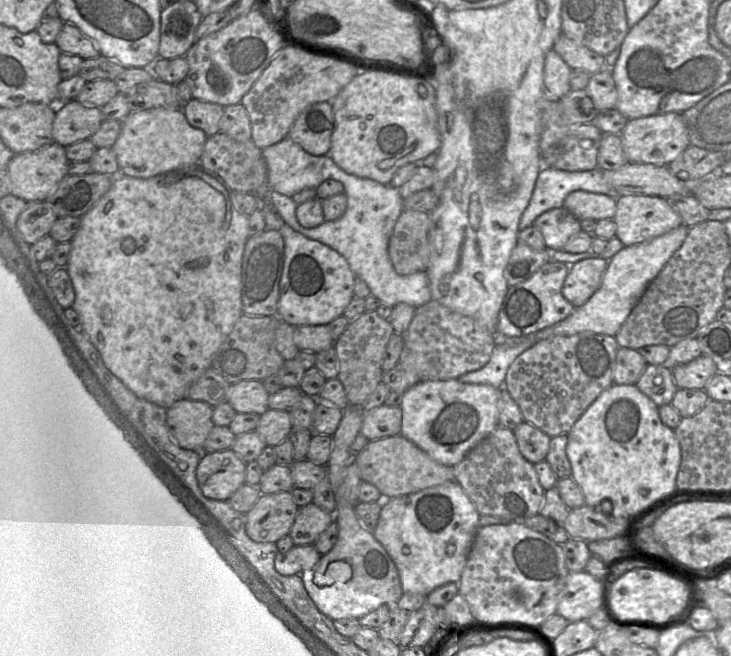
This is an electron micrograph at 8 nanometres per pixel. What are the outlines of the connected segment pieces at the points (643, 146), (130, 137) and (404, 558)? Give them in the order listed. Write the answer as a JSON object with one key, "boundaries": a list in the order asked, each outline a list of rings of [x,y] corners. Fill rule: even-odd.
{"boundaries":[[[[679,112],[630,119],[619,135],[628,163],[668,166],[690,145],[688,130]]],[[[153,108],[130,112],[122,120],[121,132],[112,149],[119,164],[119,175],[151,178],[159,174],[200,164],[208,136],[191,126],[182,108]]],[[[448,481],[416,493],[384,498],[372,533],[395,564],[403,593],[428,595],[445,584],[459,583],[479,528],[479,519],[479,512],[463,488],[456,481]]]]}

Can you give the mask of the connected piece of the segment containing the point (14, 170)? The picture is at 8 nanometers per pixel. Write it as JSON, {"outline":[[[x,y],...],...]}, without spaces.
{"outline":[[[53,142],[36,151],[14,154],[8,164],[8,180],[10,194],[26,202],[45,201],[56,189],[62,179],[68,175],[70,160],[65,147]]]}

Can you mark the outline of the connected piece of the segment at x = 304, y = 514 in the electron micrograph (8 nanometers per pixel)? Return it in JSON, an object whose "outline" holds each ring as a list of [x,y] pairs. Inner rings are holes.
{"outline":[[[311,502],[299,507],[289,536],[294,545],[314,545],[320,534],[334,521],[334,515]]]}

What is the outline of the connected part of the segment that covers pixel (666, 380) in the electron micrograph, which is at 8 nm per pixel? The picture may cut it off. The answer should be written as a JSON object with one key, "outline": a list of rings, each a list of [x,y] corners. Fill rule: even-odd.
{"outline":[[[649,365],[635,384],[637,388],[649,397],[658,407],[671,405],[678,387],[672,372],[664,365]]]}

